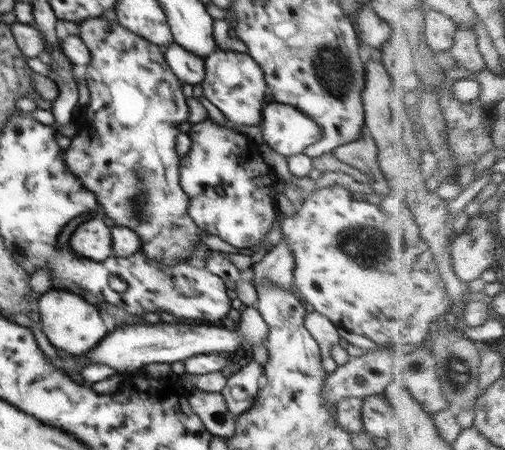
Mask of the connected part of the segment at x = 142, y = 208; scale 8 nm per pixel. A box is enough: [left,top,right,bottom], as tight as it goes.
[63,18,201,267]

